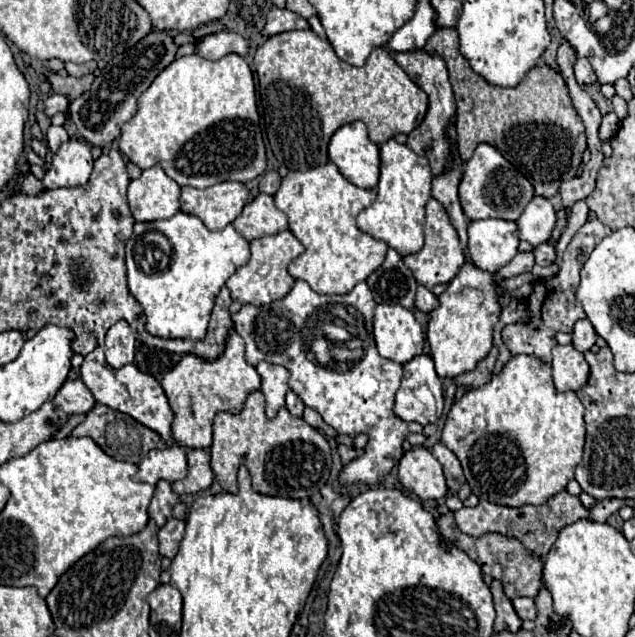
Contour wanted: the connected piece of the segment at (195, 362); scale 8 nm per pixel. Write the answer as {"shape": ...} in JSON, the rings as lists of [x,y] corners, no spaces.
{"shape":[[[229,331],[225,341],[225,351],[215,361],[207,361],[191,353],[183,355],[183,359],[163,377],[161,385],[175,413],[175,421],[173,421],[175,443],[189,449],[195,447],[205,449],[211,445],[211,429],[213,429],[215,413],[241,411],[247,393],[261,387],[261,377],[255,371],[255,367],[249,365],[245,359],[243,339],[235,331]]]}

